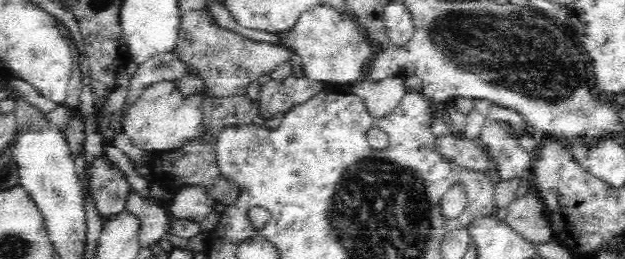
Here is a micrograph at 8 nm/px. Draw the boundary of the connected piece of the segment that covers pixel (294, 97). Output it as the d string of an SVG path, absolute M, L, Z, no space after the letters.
M291 75L283 81L271 79L261 87L257 95L259 117L269 121L279 113L285 113L285 115L293 113L293 109L299 109L311 97L317 97L323 91L329 91L329 85L311 81L307 75L301 75L301 77Z

